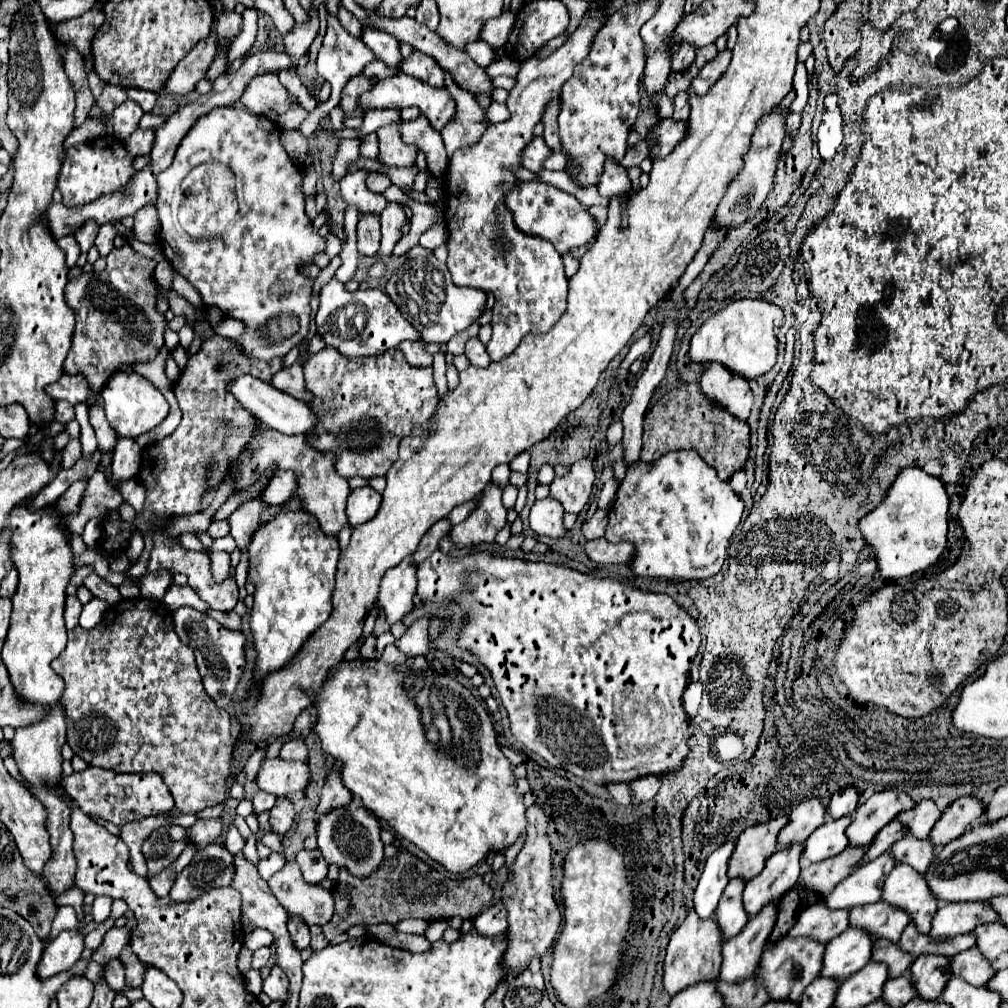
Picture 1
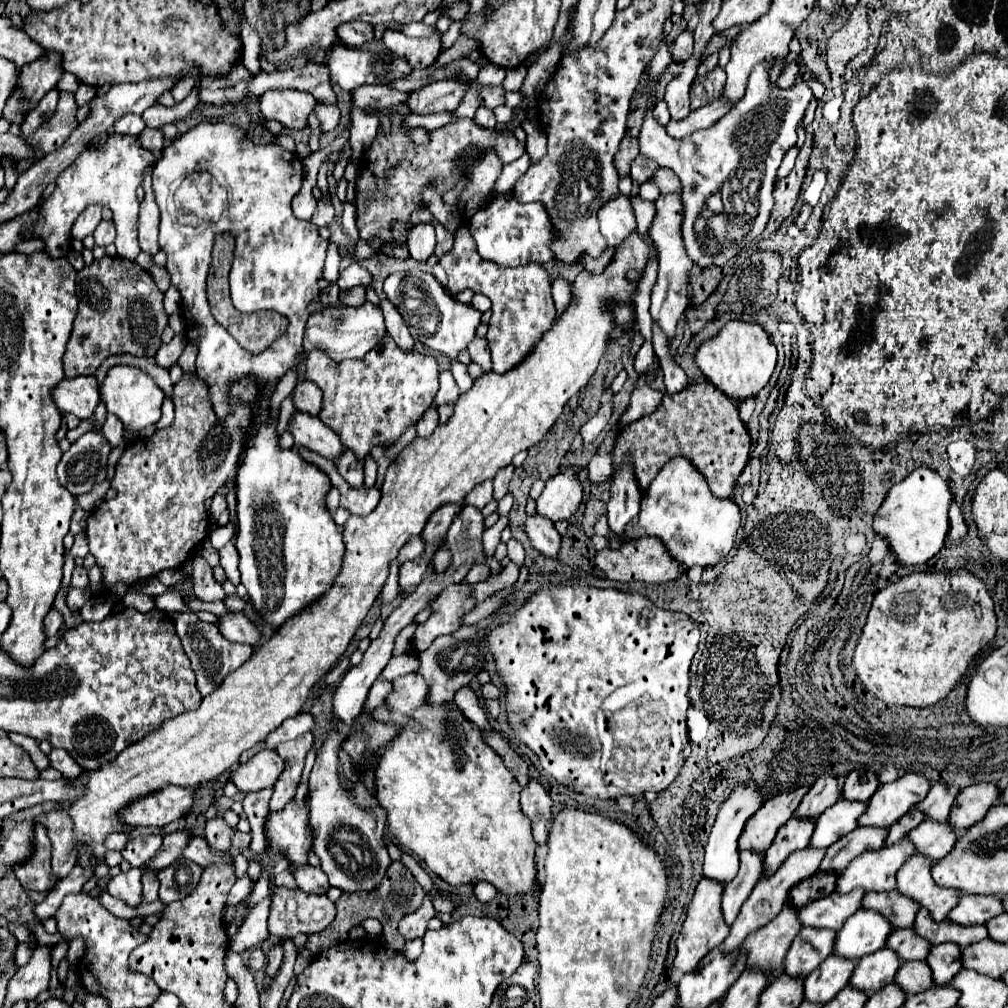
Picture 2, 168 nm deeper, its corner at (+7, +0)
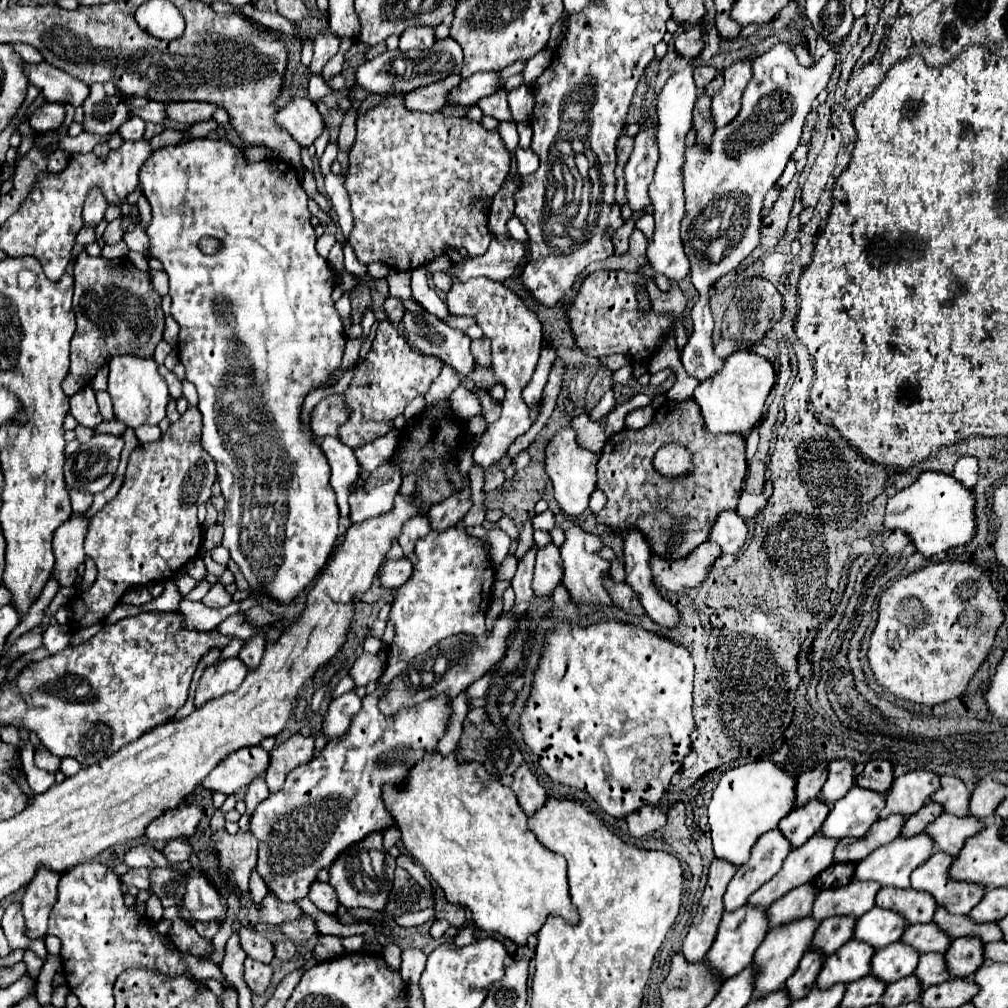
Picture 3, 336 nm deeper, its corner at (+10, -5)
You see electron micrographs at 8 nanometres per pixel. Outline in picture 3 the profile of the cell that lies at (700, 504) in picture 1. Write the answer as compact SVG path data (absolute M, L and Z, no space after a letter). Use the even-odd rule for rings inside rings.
M736 510L720 512L710 530L710 542L718 544L722 554L736 554L748 536L748 528Z

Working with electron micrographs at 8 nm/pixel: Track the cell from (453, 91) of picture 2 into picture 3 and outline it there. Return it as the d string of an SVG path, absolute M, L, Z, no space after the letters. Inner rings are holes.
M478 72L470 78L464 78L452 92L448 92L448 106L472 106L478 98L486 94L494 94L498 90L498 74L496 72Z

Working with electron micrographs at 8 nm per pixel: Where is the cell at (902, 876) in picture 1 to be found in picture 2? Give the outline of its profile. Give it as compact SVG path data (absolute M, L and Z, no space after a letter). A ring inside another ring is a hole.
M915 853L897 873L897 889L901 889L903 895L915 899L921 907L929 909L933 919L941 921L959 903L961 893L957 893L957 889L939 887L931 877L931 867L931 857Z

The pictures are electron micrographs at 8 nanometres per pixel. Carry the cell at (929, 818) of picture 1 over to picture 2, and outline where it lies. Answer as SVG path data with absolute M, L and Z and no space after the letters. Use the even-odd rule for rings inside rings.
M941 781L931 787L929 797L925 797L921 803L917 803L917 809L935 821L947 821L953 801L955 801L955 797L949 793L949 785L945 785Z

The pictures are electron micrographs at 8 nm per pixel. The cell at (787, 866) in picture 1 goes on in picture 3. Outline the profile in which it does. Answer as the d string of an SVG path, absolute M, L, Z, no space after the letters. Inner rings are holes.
M810 800L806 806L794 808L790 814L786 814L786 818L782 818L778 824L778 830L792 844L792 848L798 848L820 830L826 816L828 806L820 800Z

